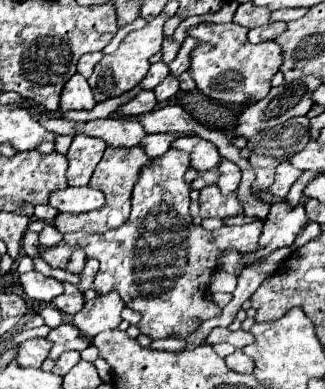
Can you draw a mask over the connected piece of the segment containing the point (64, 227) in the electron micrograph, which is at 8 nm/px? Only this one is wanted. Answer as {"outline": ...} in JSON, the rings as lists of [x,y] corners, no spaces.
{"outline":[[[108,146],[102,160],[98,162],[92,178],[90,178],[90,186],[104,192],[106,206],[102,210],[94,210],[88,214],[58,214],[54,220],[54,228],[62,234],[68,234],[68,232],[94,234],[94,232],[106,232],[106,230],[122,226],[128,220],[130,194],[132,194],[132,188],[138,180],[138,172],[148,162],[152,162],[152,160],[142,152],[140,146],[134,146],[134,148],[112,148],[112,146]]]}

